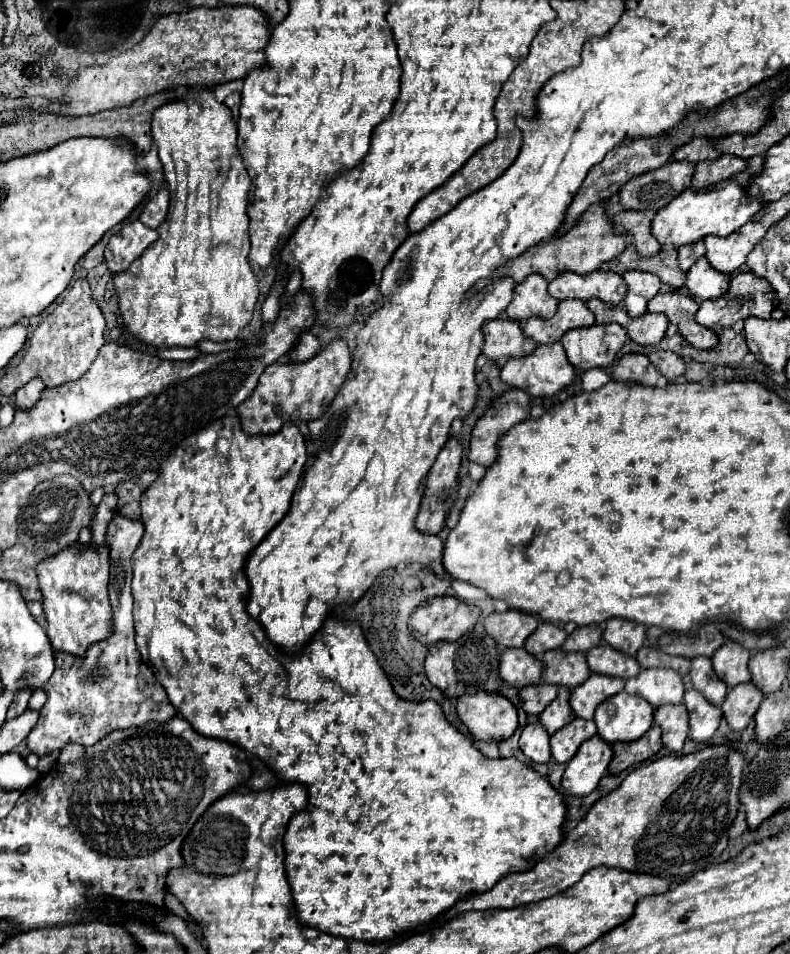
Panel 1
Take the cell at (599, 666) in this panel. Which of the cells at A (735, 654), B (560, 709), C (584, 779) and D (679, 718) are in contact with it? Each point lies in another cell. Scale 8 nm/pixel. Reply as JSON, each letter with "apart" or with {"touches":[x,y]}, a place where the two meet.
{"A":"apart","B":"apart","C":"apart","D":"apart"}

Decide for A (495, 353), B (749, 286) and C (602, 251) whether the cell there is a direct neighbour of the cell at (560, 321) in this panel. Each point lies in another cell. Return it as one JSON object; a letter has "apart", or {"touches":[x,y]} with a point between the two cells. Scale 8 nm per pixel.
{"A":{"touches":[526,337]},"B":"apart","C":"apart"}

